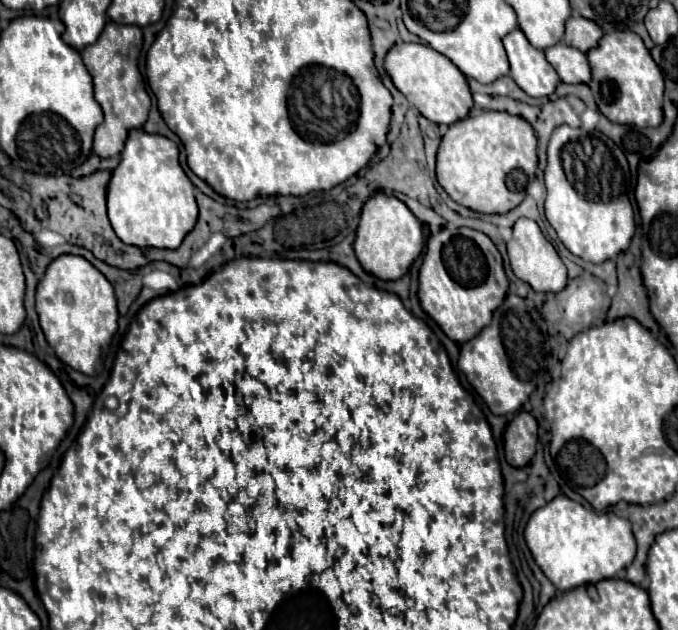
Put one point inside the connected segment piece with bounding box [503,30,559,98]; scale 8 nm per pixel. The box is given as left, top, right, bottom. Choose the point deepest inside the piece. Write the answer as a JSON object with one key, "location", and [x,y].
{"location":[532,73]}

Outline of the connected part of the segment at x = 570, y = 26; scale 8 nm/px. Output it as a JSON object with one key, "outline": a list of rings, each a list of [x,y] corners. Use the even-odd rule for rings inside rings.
{"outline":[[[571,16],[565,22],[563,42],[567,46],[579,48],[581,52],[587,52],[587,50],[595,48],[595,44],[599,42],[601,36],[603,36],[603,30],[593,20],[587,20],[583,16]]]}

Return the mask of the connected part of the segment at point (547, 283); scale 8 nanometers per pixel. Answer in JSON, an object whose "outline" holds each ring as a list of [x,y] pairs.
{"outline":[[[519,218],[513,226],[513,238],[507,242],[507,254],[513,274],[527,282],[535,292],[561,292],[567,286],[567,268],[555,248],[547,242],[539,226],[529,218]]]}

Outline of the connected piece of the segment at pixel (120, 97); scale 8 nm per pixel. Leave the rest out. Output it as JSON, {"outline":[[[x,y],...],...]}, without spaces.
{"outline":[[[107,22],[99,40],[81,52],[85,66],[93,76],[95,100],[101,104],[105,112],[105,120],[97,126],[93,138],[93,152],[99,158],[119,156],[125,146],[127,132],[133,128],[141,128],[147,120],[151,100],[145,90],[143,76],[139,72],[141,46],[143,46],[143,34],[139,26],[123,26]]]}

